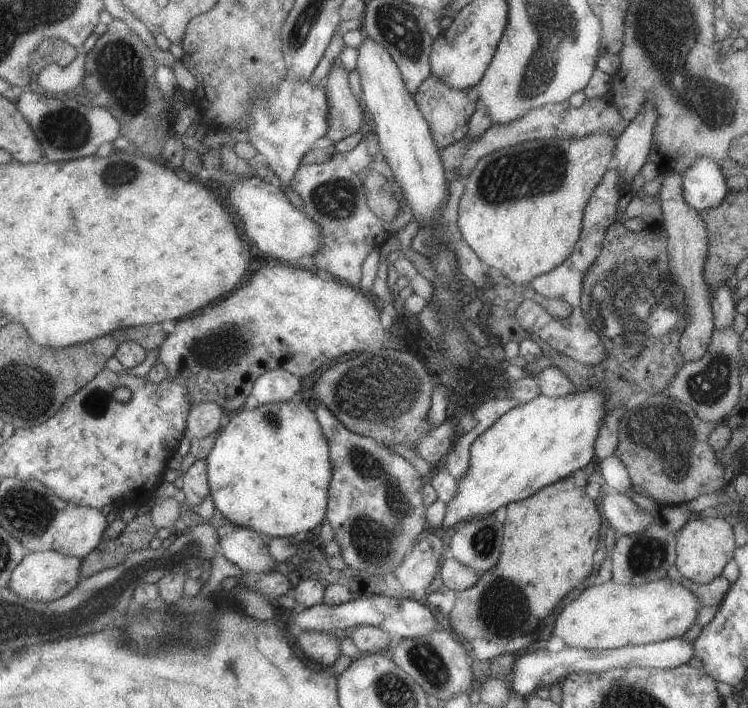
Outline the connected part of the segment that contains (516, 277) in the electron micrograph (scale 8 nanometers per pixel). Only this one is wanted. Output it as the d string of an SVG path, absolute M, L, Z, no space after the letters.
M597 130L597 132L591 132L591 134L585 134L581 138L571 138L571 140L563 140L561 138L545 138L545 139L533 139L527 142L516 144L515 146L505 147L493 154L487 154L483 156L481 160L477 160L477 164L473 166L473 170L469 172L469 176L464 180L464 189L459 197L458 202L458 217L457 223L458 230L462 240L465 244L473 250L475 256L481 261L486 268L493 268L503 274L505 278L508 278L516 285L530 283L536 276L545 274L551 271L556 266L559 266L561 262L573 252L573 246L579 238L582 225L582 214L593 189L597 188L597 184L601 182L603 173L606 170L614 169L615 162L613 159L613 146L617 138L603 132L603 130Z

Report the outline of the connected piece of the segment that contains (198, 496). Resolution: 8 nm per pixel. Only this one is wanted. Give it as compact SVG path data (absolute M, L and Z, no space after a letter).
M195 459L187 471L182 473L181 489L184 494L183 502L191 511L195 511L203 502L203 498L209 494L205 459Z

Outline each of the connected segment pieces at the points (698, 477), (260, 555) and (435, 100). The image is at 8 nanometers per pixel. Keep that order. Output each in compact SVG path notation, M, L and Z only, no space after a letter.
M663 393L649 396L633 408L625 408L617 424L618 441L614 454L628 472L630 482L661 505L678 506L692 498L720 492L728 474L717 462L708 436L717 424L697 418L684 402Z
M236 527L229 534L221 534L217 544L223 556L243 573L269 574L275 572L278 561L269 556L266 541L254 530Z
M428 76L419 84L417 92L412 97L429 127L433 144L435 144L438 150L449 146L449 144L453 144L453 142L457 142L457 140L461 140L469 132L467 125L470 116L475 110L475 104L478 98L477 88L453 90L447 84L443 84L441 80L437 80L433 76Z

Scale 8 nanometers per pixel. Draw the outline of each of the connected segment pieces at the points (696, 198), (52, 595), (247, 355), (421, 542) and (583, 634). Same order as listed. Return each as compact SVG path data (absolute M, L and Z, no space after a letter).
M695 158L680 176L681 196L691 208L699 212L720 208L728 190L726 178L713 160Z
M46 550L41 552L31 552L21 559L21 562L13 568L9 580L7 580L7 590L17 594L23 600L29 602L49 602L65 596L79 582L80 558L63 556L59 552Z
M280 262L279 264L275 264L275 266L265 266L265 268L255 271L245 285L241 286L241 288L237 288L237 292L229 294L229 296L223 298L221 302L217 302L217 304L213 304L211 308L207 308L207 310L203 312L203 316L197 314L197 316L193 316L193 318L189 318L189 320L179 320L179 322L175 322L174 330L166 334L165 340L163 340L157 348L156 362L161 362L161 364L165 366L169 380L173 380L173 382L177 382L177 384L181 384L181 386L187 388L187 400L189 400L190 406L204 402L212 402L218 404L223 411L228 410L228 412L231 412L243 406L245 398L249 396L253 388L254 380L264 372L279 369L285 370L285 372L289 372L293 374L293 376L297 376L297 378L303 378L309 376L309 374L313 374L313 372L315 372L317 368L321 368L323 364L336 361L337 358L344 354L370 351L370 349L372 350L378 345L393 344L399 338L403 338L404 331L402 331L400 327L391 325L389 330L384 330L383 326L380 325L379 305L380 304L373 296L361 294L358 288L356 289L347 283L341 283L332 276L326 276L312 270L303 270L301 267L297 268L297 266Z
M426 532L403 558L403 564L393 570L392 576L400 583L398 590L403 589L420 597L423 590L431 584L438 568L437 562L442 553L447 553L445 551L440 532Z
M669 577L641 586L619 586L612 580L589 585L557 616L551 635L578 649L616 649L679 638L695 622L699 600L680 582Z

